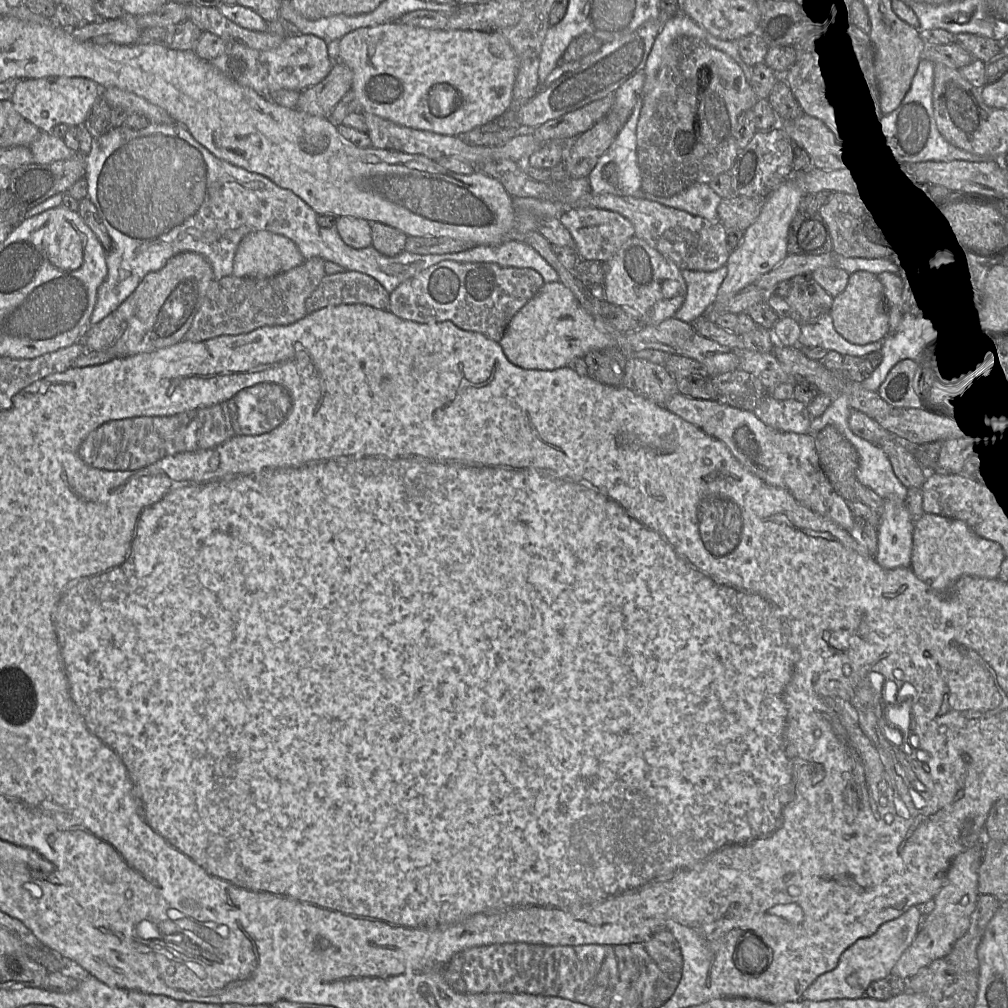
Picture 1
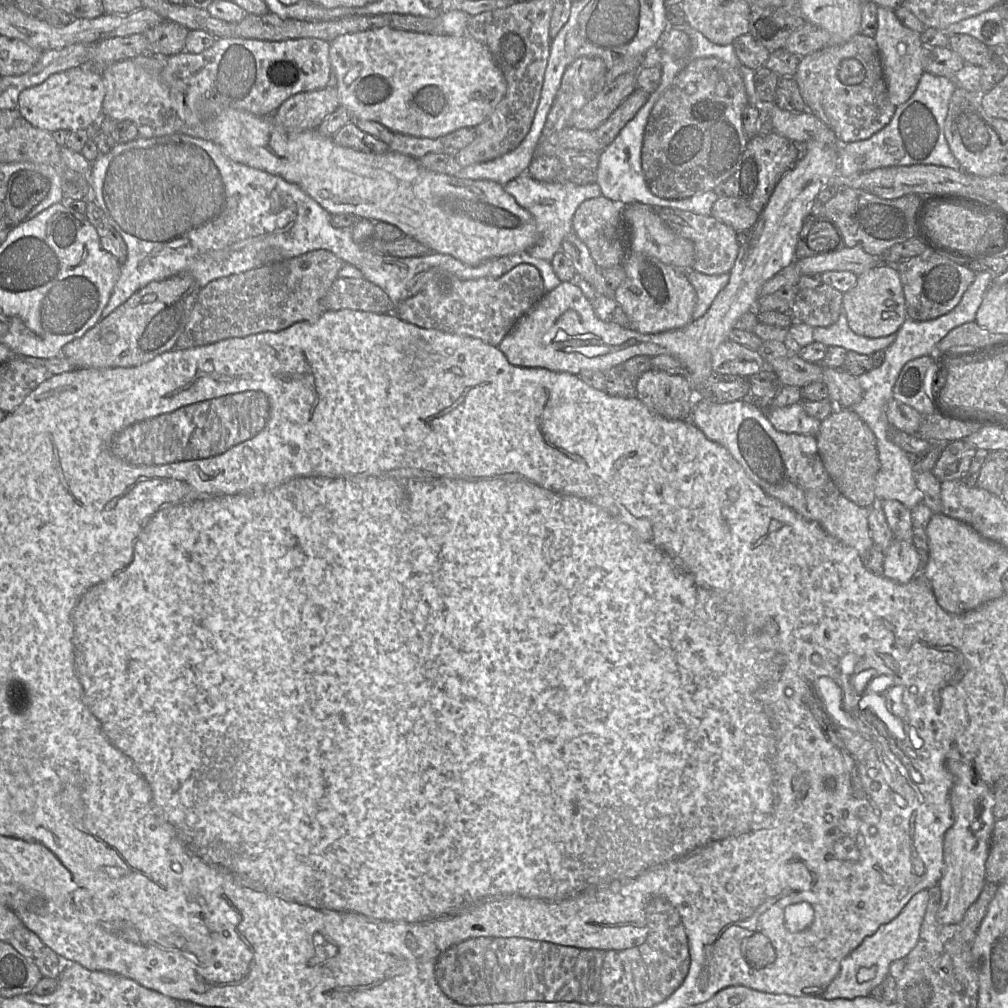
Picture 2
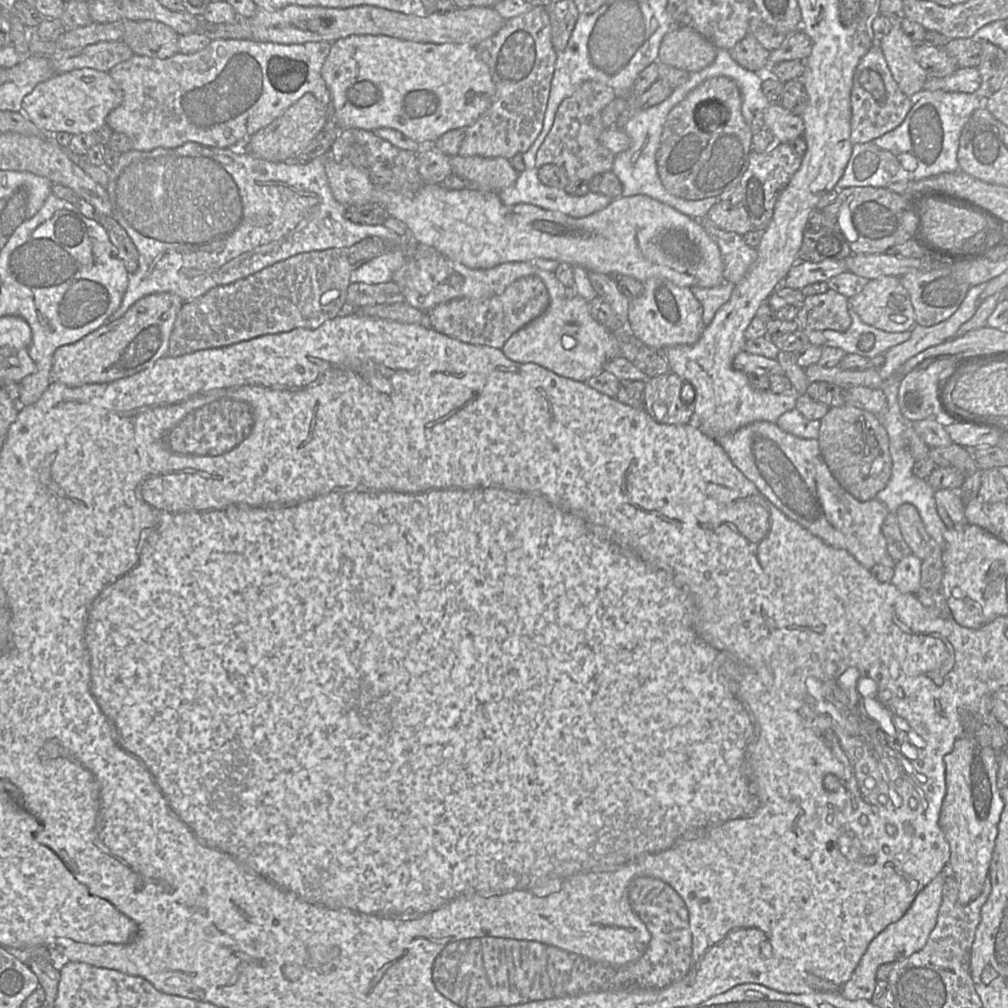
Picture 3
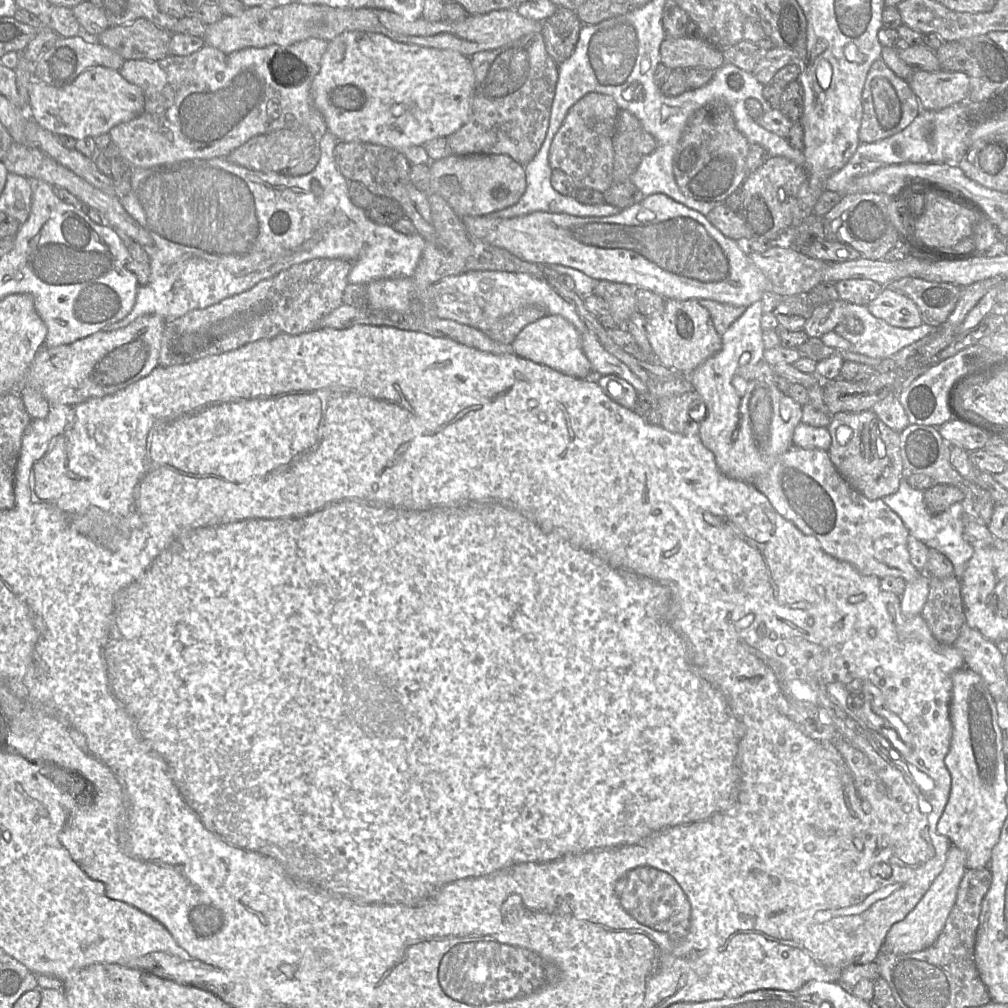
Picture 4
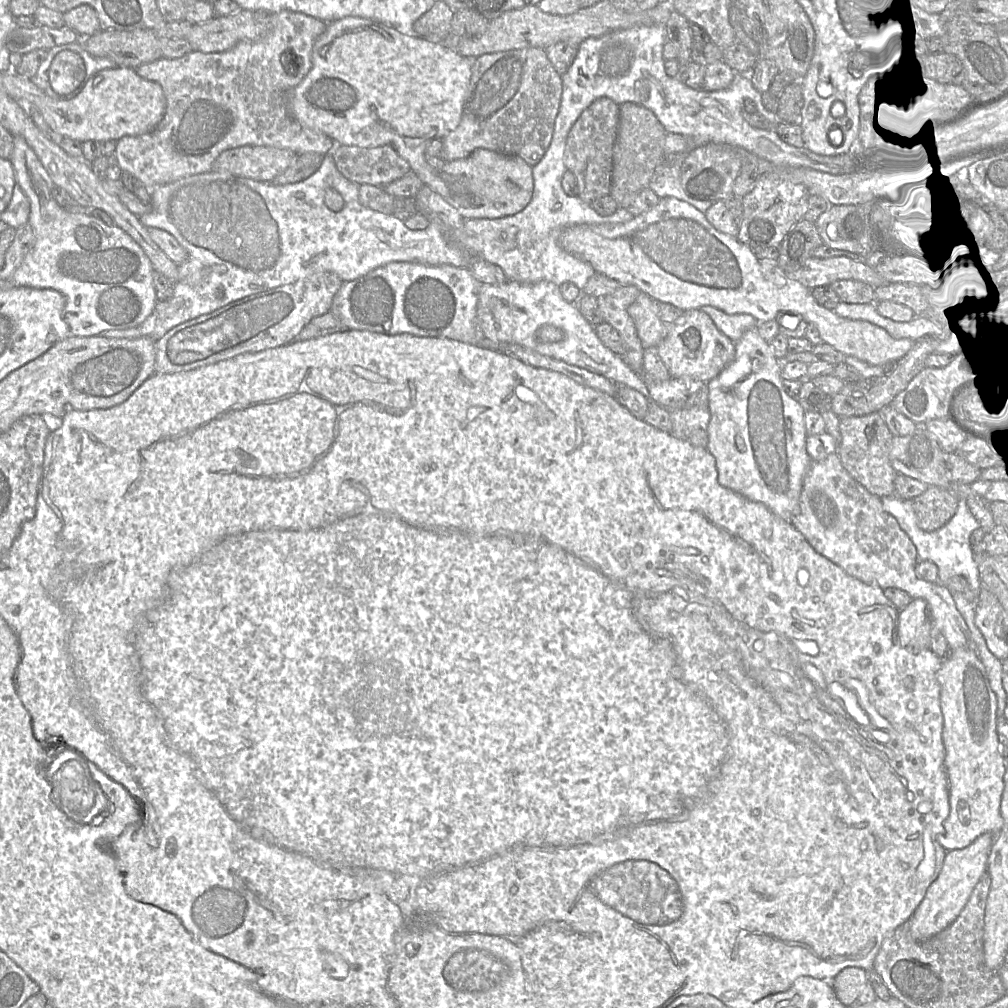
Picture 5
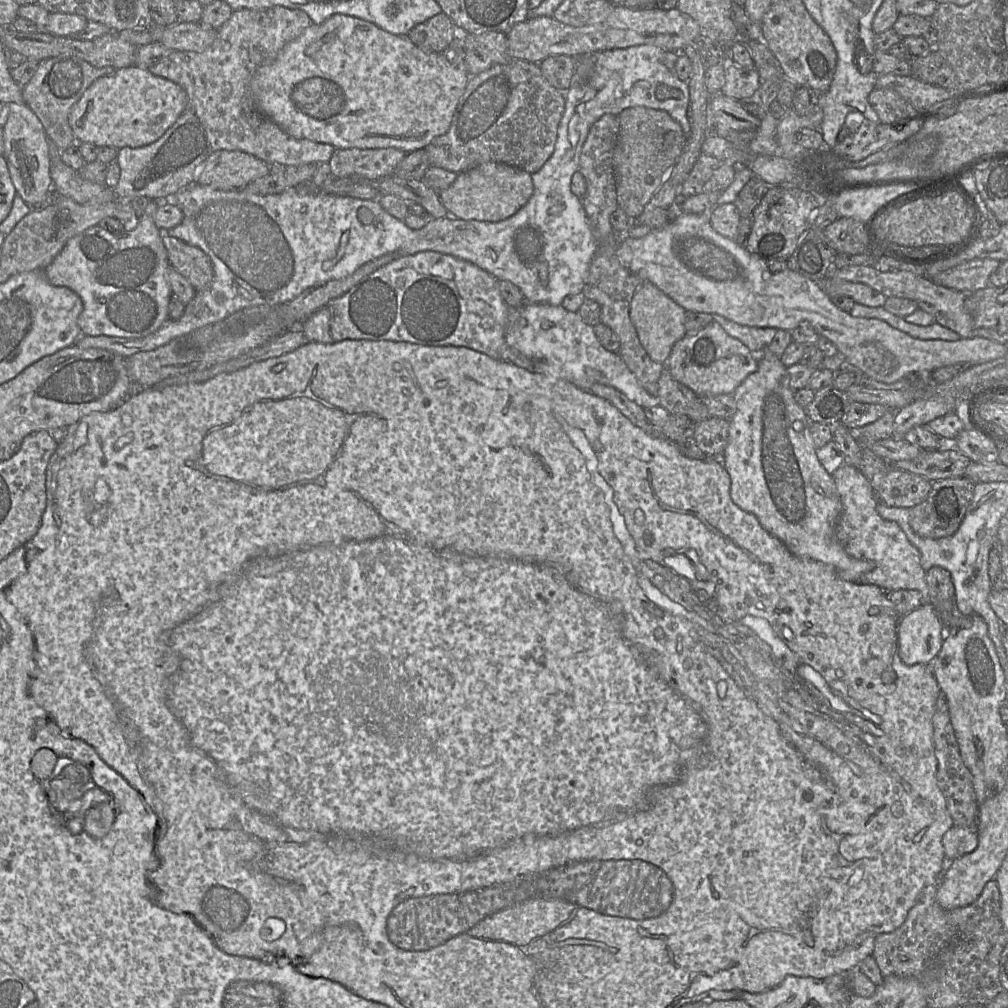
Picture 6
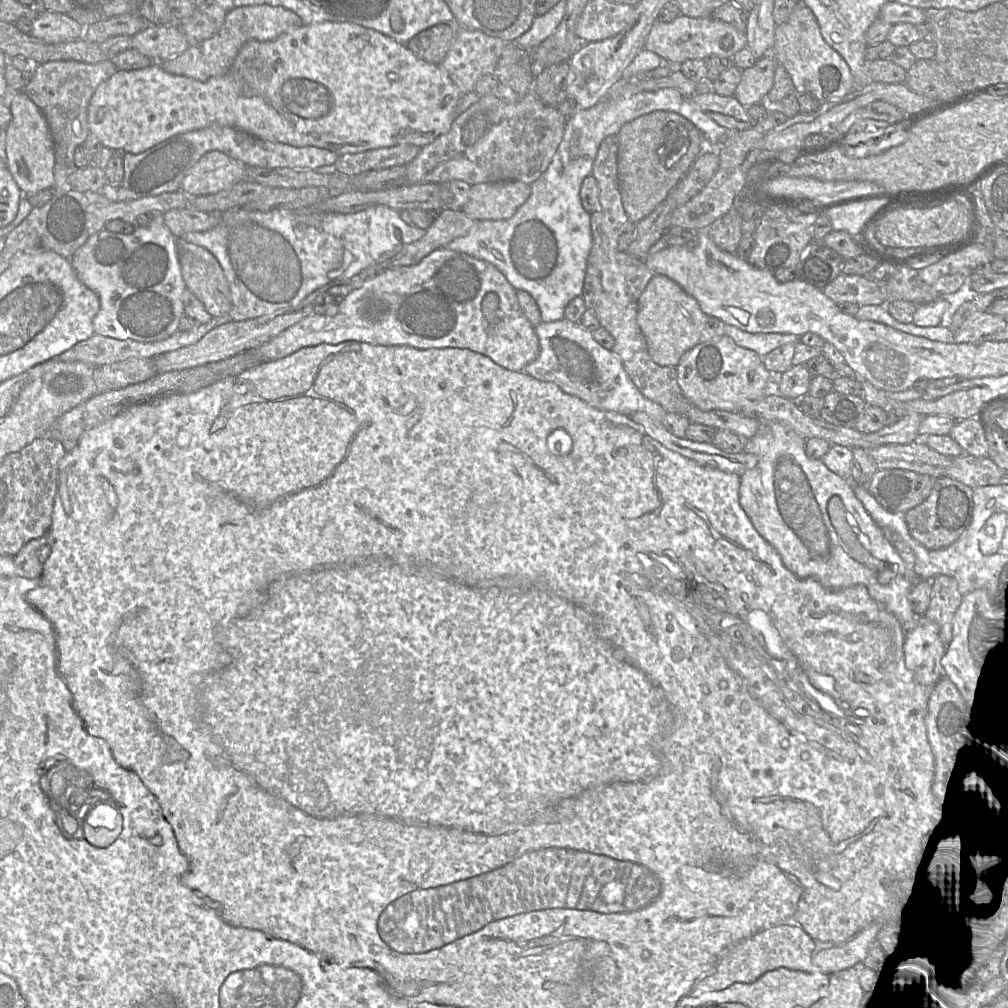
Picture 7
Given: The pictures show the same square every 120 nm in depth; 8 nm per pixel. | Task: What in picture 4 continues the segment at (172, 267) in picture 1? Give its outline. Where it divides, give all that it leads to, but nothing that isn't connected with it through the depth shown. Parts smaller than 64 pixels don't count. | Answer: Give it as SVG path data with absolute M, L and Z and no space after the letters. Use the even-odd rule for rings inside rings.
M146 314L114 331L100 330L71 344L52 348L43 346L15 391L30 385L38 389L51 405L80 404L117 393L159 366L165 327L166 321L161 316Z

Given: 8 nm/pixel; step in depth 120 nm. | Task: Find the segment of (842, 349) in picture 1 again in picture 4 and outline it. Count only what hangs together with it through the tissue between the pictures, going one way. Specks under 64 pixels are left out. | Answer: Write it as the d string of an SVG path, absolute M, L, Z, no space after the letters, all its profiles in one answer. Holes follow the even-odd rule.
M847 302L849 313L862 323L862 332L852 334L840 324L833 330L849 341L852 351L871 357L893 357L904 347L930 335L935 327L922 323L915 328L895 327L871 314L867 305Z

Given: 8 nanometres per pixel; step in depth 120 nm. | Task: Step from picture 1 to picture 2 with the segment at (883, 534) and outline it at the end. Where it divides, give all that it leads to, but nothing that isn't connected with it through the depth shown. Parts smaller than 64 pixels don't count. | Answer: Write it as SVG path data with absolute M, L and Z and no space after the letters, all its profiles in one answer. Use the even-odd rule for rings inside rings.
M894 538L883 552L883 576L896 583L908 583L922 571L922 561L913 542Z

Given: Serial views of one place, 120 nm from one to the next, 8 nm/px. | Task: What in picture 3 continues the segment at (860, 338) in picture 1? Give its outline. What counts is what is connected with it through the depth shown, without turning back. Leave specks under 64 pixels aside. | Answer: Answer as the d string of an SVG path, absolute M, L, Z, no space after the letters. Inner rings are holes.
M880 276L871 279L858 294L848 298L848 301L849 306L864 323L885 332L908 331L916 324L909 294L902 286L899 277Z

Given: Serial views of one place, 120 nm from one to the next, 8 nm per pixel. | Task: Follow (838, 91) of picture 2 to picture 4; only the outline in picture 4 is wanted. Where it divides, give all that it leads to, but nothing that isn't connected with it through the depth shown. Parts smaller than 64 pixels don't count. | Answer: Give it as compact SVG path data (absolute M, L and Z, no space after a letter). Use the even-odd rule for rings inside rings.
M874 61L867 74L862 91L863 116L859 128L859 141L873 143L904 130L922 110L917 96L907 80L899 78L883 61Z

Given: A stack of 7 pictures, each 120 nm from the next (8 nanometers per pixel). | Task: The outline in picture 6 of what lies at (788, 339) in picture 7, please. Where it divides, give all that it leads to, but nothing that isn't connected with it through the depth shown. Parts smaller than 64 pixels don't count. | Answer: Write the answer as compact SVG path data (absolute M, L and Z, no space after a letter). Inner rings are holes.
M718 314L711 315L728 335L738 339L753 353L763 353L778 331L776 328L743 326Z

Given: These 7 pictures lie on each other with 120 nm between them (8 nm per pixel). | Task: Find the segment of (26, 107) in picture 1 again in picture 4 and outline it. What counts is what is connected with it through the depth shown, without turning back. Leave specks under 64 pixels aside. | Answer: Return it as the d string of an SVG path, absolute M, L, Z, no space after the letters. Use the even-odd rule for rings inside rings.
M103 66L87 68L64 87L54 87L33 79L28 92L28 116L54 135L71 136L75 140L109 133L114 126L139 116L145 102L140 87L123 78L119 70Z

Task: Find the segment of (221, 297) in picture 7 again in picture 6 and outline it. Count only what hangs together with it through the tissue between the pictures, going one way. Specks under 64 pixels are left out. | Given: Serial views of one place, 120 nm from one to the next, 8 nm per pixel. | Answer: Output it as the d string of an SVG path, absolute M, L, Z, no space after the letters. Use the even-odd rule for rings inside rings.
M163 233L162 242L170 265L184 276L196 291L204 290L213 280L212 263L200 248Z

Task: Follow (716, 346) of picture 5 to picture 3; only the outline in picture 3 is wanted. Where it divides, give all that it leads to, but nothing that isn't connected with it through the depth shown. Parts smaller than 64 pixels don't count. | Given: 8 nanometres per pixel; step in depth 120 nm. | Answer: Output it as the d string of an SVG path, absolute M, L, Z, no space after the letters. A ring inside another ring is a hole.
M650 278L643 283L642 294L630 300L626 330L656 351L668 346L692 345L706 327L702 314L703 307L690 288L665 279Z

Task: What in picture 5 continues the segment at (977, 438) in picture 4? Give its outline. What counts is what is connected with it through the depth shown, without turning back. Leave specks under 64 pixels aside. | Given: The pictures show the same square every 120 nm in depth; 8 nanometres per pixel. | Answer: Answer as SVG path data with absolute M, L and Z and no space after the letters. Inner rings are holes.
M954 414L946 419L930 420L924 424L924 427L936 437L946 453L959 452L959 447L969 434L964 424Z

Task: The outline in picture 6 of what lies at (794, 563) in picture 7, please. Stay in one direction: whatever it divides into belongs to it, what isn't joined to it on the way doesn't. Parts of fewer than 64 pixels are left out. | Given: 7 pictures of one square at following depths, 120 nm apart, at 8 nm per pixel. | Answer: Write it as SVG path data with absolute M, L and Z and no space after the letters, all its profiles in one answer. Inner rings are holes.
M765 350L763 353L755 354L758 357L757 370L750 374L732 394L736 402L737 410L729 422L728 444L721 455L721 463L727 470L731 479L731 499L738 507L755 515L762 527L783 542L794 555L805 559L820 561L831 566L843 580L866 584L862 582L863 576L872 571L875 568L875 564L872 561L856 559L848 555L835 536L835 528L842 513L842 503L832 475L825 470L816 455L816 449L809 434L809 425L812 421L809 420L805 410L796 402L794 398L794 391L790 389L788 385L786 367L778 357L767 350Z

